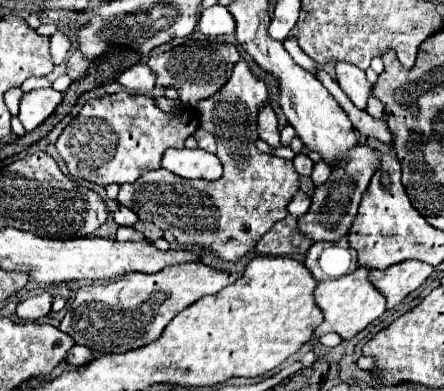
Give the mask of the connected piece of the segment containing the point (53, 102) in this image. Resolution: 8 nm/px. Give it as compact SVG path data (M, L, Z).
M34 89L20 99L20 121L26 131L36 129L62 101L62 93L54 89Z

